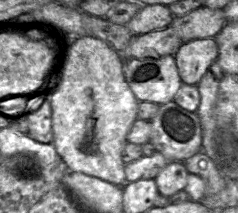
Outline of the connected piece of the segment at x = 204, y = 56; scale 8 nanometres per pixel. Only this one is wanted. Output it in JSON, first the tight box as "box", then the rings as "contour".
{"box":[174,38,218,85],"contour":[[[215,38],[194,39],[184,42],[174,55],[183,84],[197,85],[218,57]]]}

